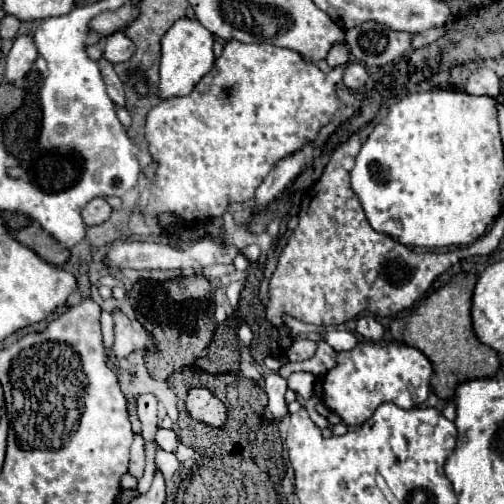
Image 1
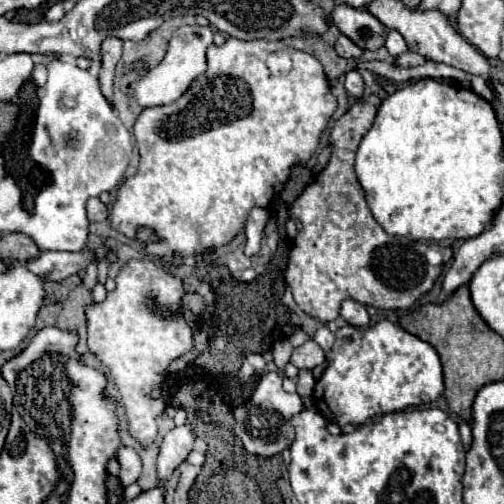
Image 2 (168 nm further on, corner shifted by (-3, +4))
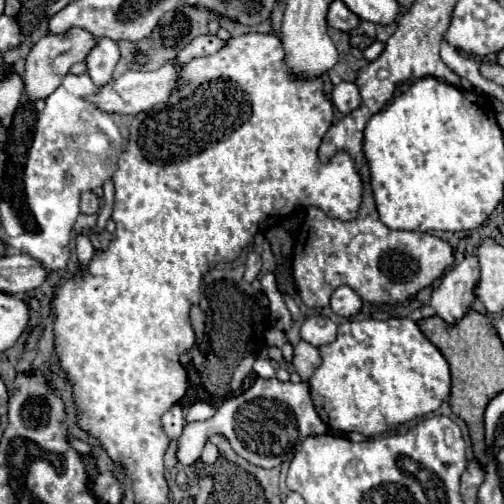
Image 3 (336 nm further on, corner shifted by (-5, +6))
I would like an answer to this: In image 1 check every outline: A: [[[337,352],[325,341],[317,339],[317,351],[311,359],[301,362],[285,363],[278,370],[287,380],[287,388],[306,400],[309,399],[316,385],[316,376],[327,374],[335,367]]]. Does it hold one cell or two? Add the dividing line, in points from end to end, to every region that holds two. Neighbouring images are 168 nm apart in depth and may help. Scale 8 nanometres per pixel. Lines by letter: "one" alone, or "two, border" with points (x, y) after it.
A: two, border (315, 376), (310, 372), (294, 371), (286, 378)

